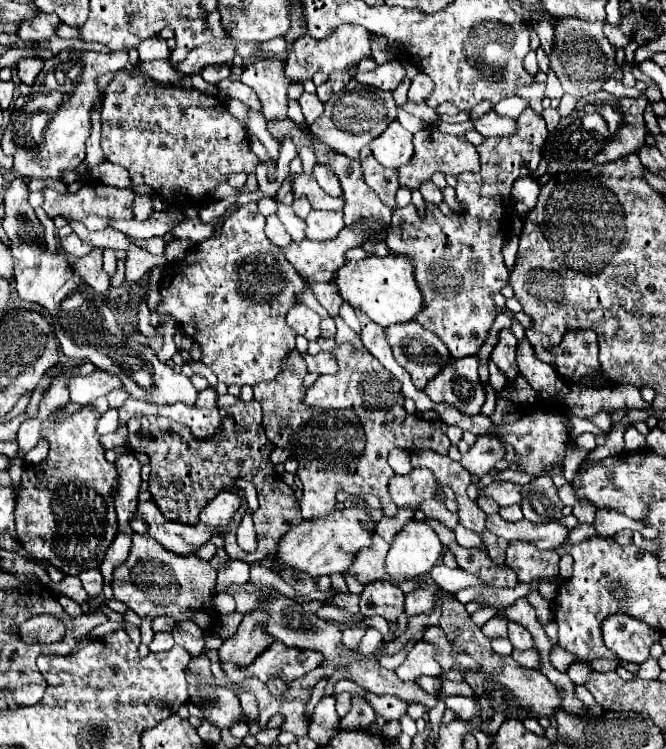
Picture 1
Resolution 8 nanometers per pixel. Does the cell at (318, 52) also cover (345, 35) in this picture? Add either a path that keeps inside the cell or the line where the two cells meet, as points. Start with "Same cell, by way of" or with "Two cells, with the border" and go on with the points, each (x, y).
Same cell, by way of (335, 50)

